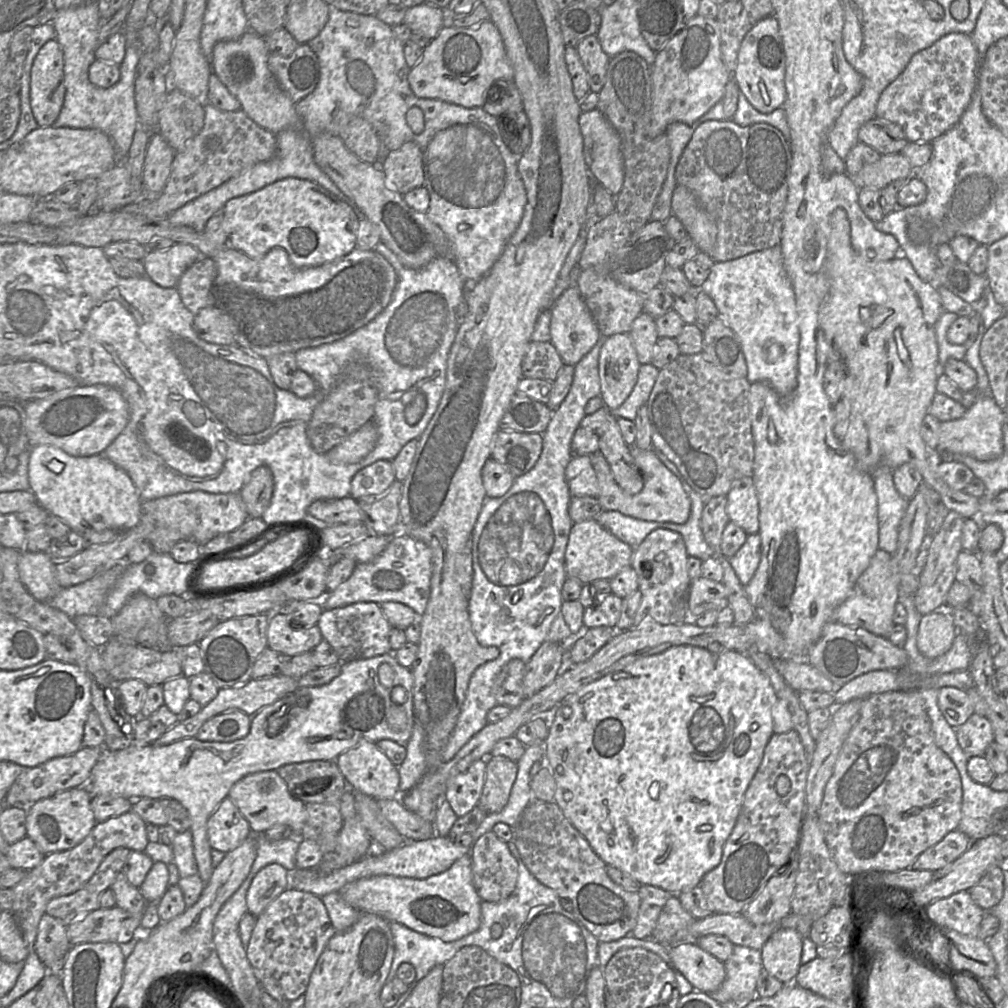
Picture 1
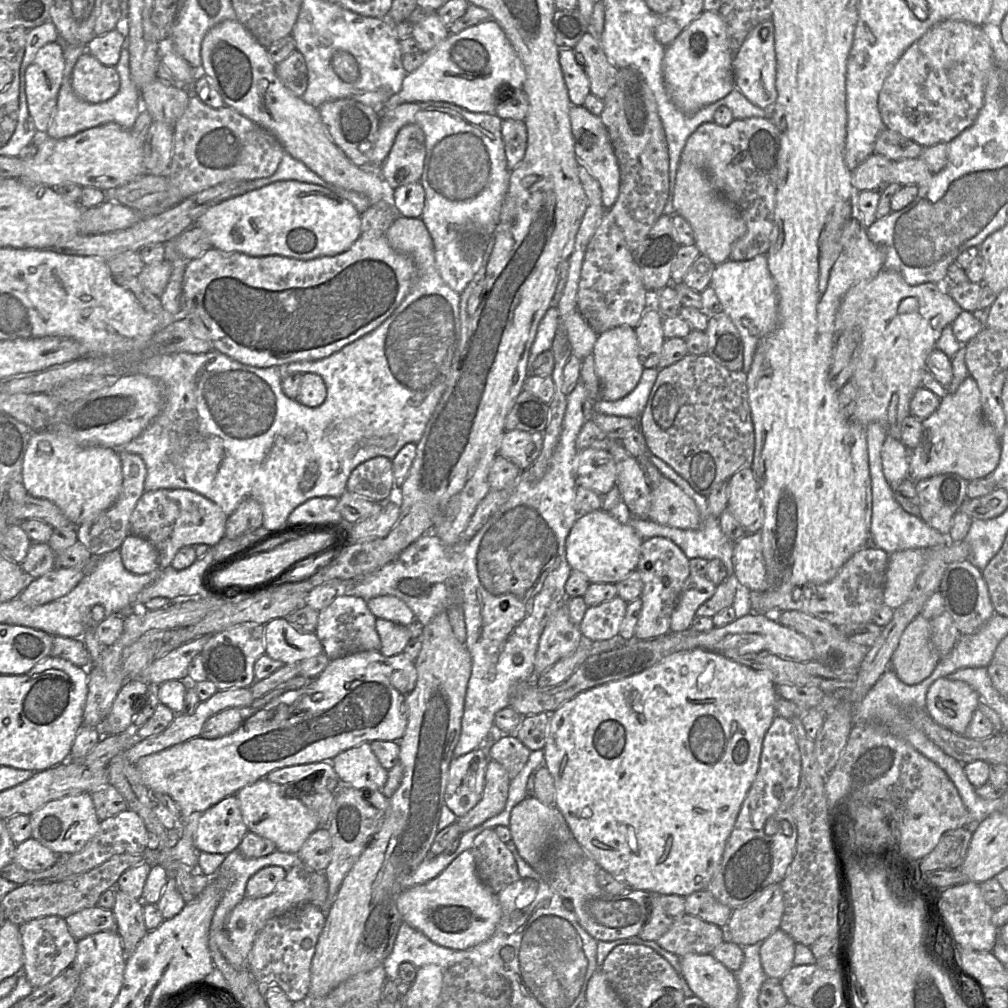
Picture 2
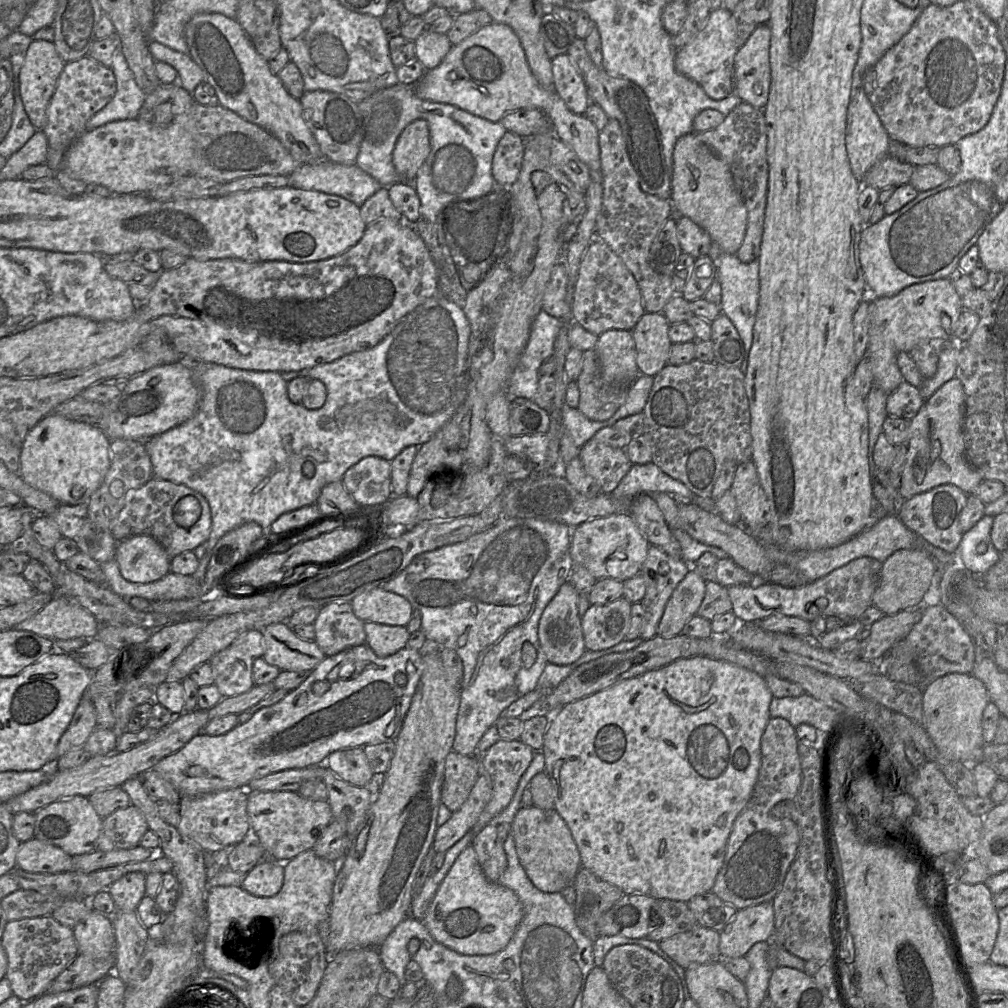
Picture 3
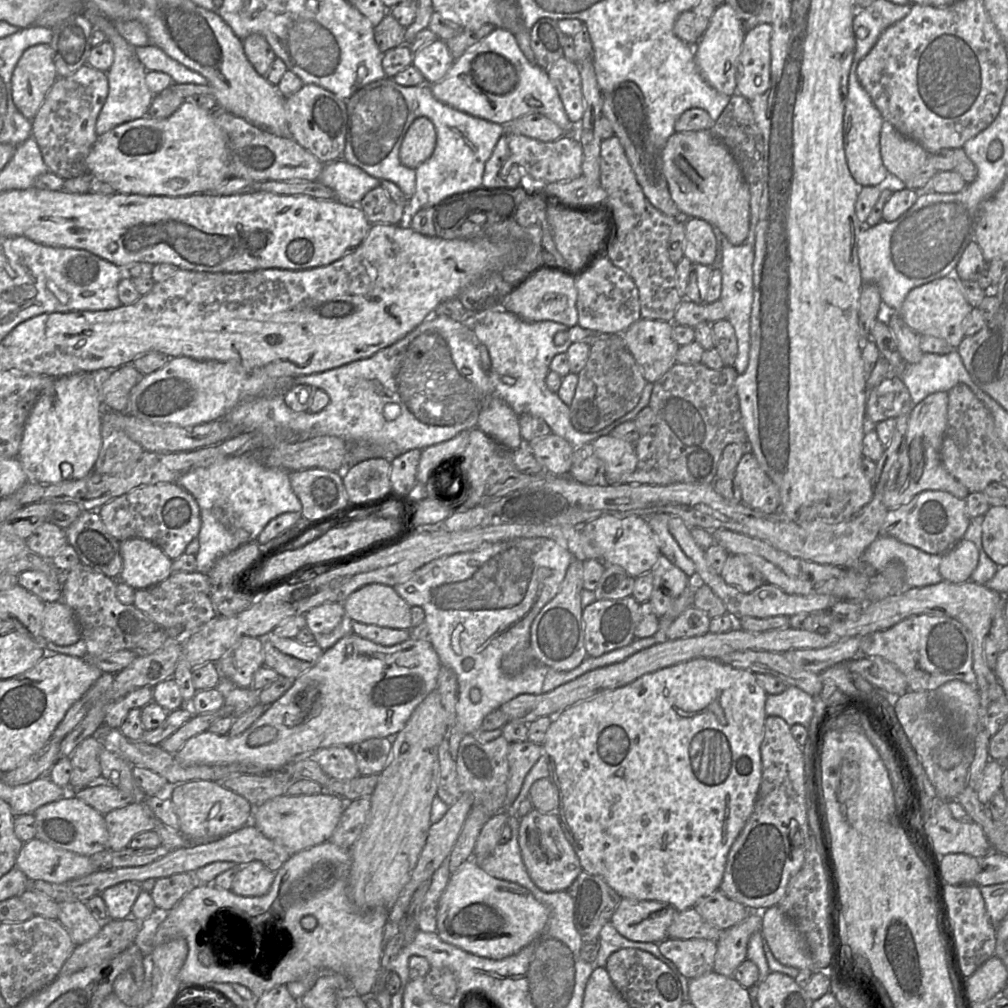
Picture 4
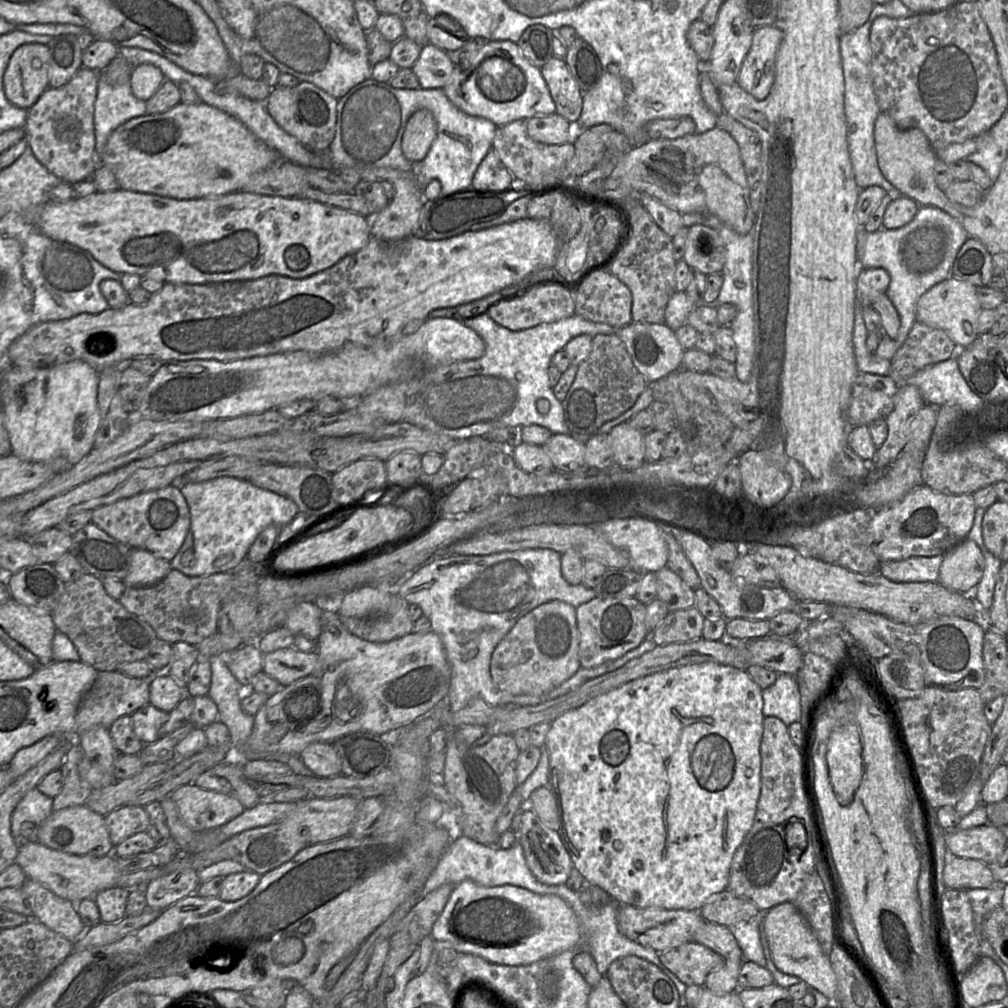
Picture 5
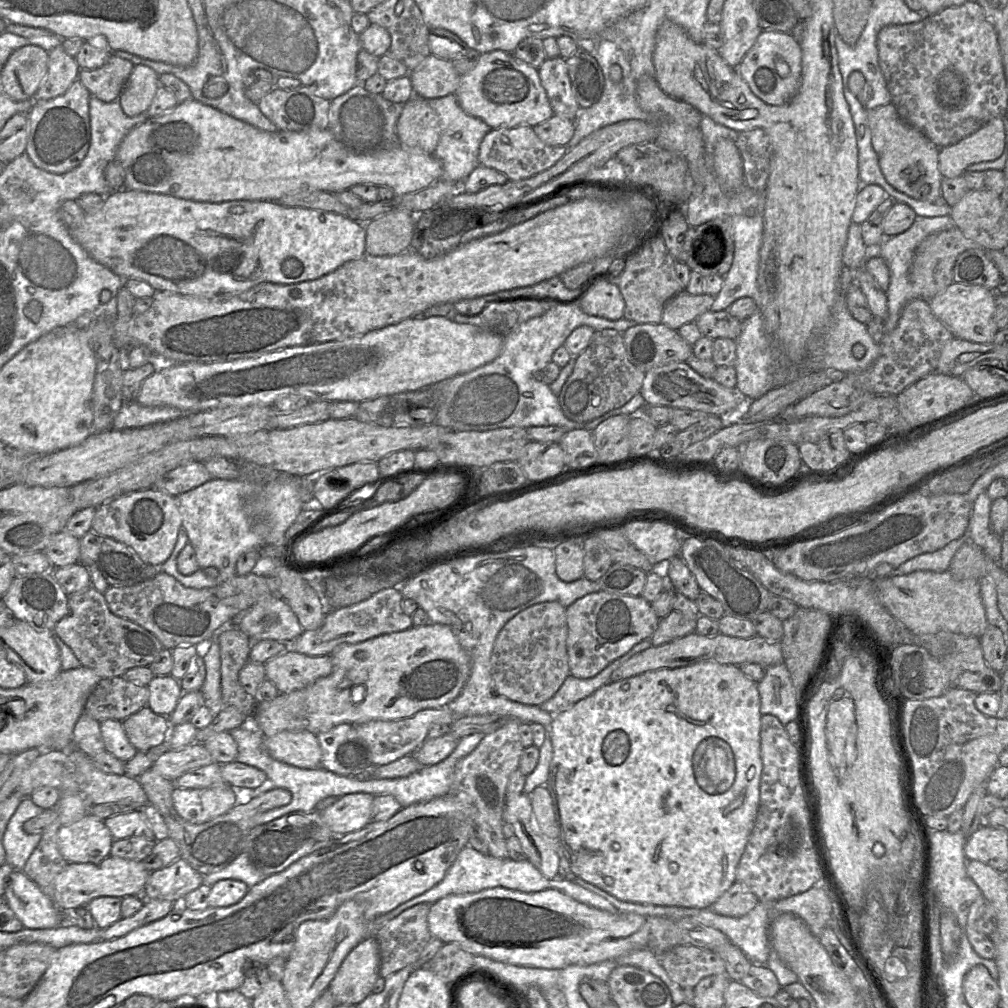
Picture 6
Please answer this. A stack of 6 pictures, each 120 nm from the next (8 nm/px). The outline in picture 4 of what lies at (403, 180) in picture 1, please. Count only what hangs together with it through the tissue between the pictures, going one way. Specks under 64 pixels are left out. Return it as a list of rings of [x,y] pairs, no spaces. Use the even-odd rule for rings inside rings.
[[[424,116],[417,117],[409,126],[399,149],[401,163],[416,169],[433,153],[436,146],[436,129]]]

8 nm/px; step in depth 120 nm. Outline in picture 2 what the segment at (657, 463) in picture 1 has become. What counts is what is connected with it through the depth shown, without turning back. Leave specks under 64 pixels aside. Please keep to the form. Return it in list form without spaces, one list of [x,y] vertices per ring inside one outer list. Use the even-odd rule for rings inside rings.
[[[664,476],[658,486],[650,491],[650,508],[646,519],[682,530],[695,530],[701,524],[695,502]]]

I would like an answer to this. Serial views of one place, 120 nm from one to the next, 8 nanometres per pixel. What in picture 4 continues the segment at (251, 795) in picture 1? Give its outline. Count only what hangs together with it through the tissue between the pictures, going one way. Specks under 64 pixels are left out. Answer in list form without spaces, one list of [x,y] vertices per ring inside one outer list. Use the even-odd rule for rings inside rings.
[[[326,791],[306,796],[283,794],[254,807],[251,823],[293,855],[329,840],[346,806],[344,799]]]

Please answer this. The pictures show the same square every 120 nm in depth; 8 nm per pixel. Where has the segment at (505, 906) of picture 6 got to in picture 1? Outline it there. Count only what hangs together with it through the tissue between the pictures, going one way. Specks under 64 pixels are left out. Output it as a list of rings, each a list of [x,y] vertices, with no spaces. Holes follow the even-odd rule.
[[[466,854],[456,860],[449,869],[425,879],[414,879],[390,875],[377,875],[356,879],[339,891],[343,900],[360,912],[377,914],[388,921],[399,922],[408,928],[439,938],[445,942],[455,941],[474,931],[481,924],[481,901],[472,882],[471,857]]]

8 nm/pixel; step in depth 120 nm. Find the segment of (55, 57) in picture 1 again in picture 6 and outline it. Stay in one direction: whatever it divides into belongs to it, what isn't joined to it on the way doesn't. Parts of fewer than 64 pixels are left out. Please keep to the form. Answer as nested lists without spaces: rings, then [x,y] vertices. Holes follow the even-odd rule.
[[[34,45],[13,51],[1,71],[4,93],[15,101],[34,99],[47,74],[48,53]]]

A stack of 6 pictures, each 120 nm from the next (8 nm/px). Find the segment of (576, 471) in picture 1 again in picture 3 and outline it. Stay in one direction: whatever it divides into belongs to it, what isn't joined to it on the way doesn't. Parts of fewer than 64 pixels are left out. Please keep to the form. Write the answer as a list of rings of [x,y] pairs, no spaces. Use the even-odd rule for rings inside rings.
[[[594,439],[586,442],[578,456],[604,494],[611,494],[632,467],[625,449],[612,448]]]

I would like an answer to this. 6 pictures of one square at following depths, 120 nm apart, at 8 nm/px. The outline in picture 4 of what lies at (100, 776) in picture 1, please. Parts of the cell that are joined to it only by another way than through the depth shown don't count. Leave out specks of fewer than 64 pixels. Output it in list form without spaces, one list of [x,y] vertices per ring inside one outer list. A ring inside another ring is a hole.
[[[351,633],[324,650],[318,662],[296,678],[293,685],[242,734],[232,737],[204,731],[190,738],[174,756],[184,766],[246,765],[262,771],[277,771],[288,764],[310,759],[322,748],[387,738],[399,733],[415,708],[437,688],[440,669],[439,656],[428,639],[409,638],[393,646],[382,646]]]

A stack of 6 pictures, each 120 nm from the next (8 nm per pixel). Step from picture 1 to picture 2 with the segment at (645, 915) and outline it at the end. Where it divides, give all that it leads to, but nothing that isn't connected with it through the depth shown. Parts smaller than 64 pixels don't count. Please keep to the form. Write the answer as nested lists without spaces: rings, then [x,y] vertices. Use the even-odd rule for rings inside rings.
[[[650,893],[648,918],[638,937],[656,941],[685,914],[685,897]]]

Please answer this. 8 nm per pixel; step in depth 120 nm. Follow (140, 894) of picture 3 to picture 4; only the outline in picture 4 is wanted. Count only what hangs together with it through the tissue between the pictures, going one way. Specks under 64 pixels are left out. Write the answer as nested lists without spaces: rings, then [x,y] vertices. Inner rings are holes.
[[[125,881],[105,889],[100,896],[103,898],[108,918],[123,920],[131,917],[132,907],[141,893],[140,883]]]

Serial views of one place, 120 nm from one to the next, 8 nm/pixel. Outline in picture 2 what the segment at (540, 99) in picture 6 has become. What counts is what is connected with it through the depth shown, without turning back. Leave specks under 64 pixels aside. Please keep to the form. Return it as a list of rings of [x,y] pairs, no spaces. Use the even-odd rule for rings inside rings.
[[[493,19],[464,29],[458,34],[449,34],[435,48],[425,54],[423,63],[413,72],[407,73],[400,91],[391,96],[380,110],[392,110],[404,102],[444,101],[468,111],[494,114],[498,92],[502,88],[522,89],[526,79],[524,66],[502,28]],[[572,105],[569,110],[569,118],[578,163],[585,166],[599,182],[602,191],[602,206],[609,210],[619,193],[620,170],[607,129],[600,116],[592,114],[583,105]]]

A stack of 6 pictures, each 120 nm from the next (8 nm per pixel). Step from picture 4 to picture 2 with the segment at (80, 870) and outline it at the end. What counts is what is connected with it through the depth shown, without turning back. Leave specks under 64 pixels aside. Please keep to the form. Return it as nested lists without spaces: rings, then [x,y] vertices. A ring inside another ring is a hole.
[[[29,839],[16,845],[13,862],[28,872],[41,872],[52,867],[59,857],[36,839]]]

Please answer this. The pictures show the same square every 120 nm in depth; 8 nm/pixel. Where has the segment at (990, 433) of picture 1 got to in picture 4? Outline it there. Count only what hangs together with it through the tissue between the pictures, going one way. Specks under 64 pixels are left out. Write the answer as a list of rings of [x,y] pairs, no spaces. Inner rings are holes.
[[[934,392],[916,404],[910,412],[904,449],[892,466],[884,487],[883,502],[889,510],[909,503],[917,494],[926,490],[947,491],[962,499],[969,495],[969,490],[945,469],[940,459],[947,427],[948,396],[948,392]]]

